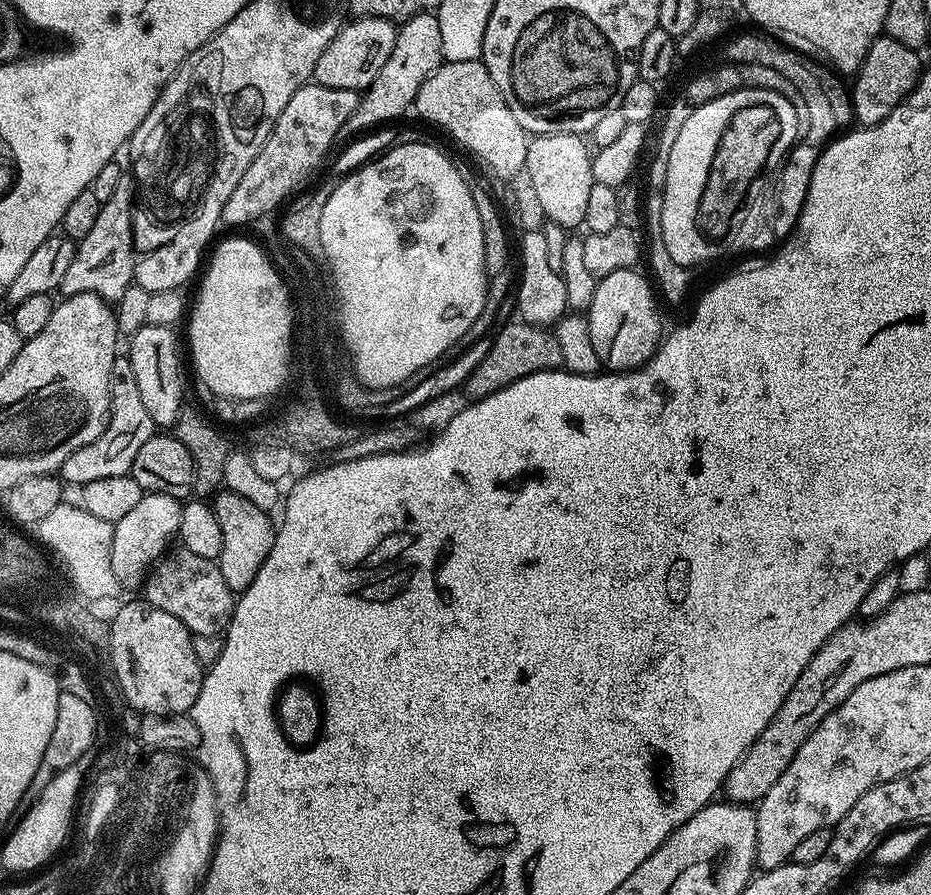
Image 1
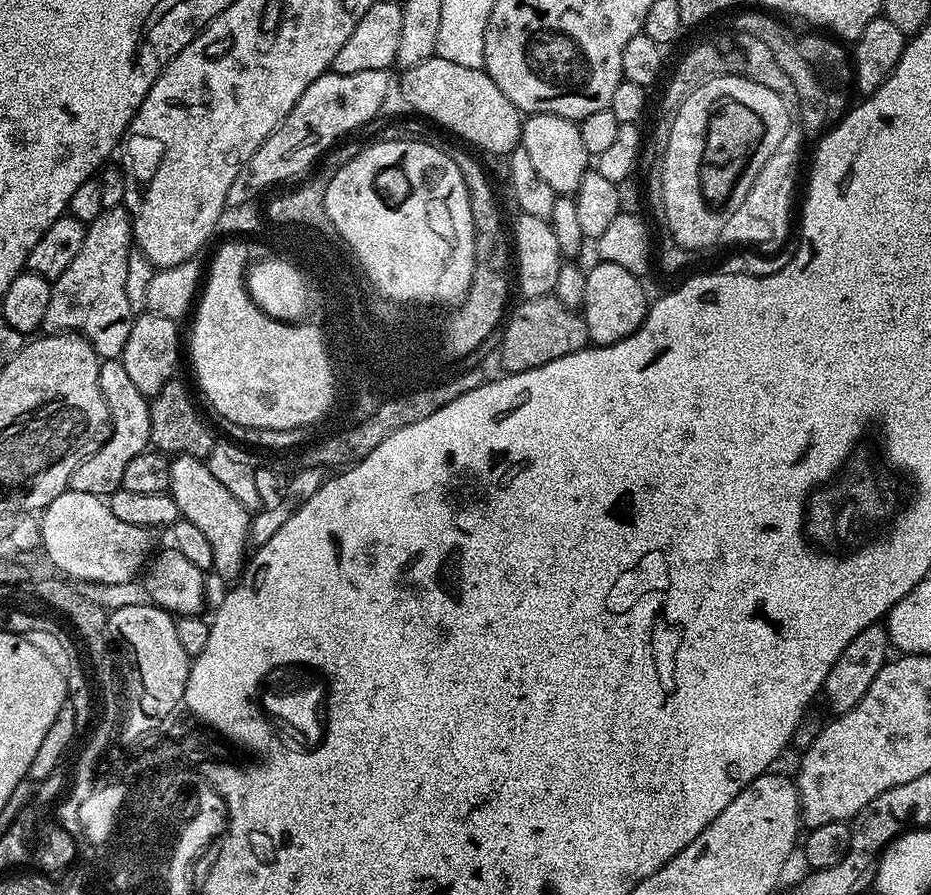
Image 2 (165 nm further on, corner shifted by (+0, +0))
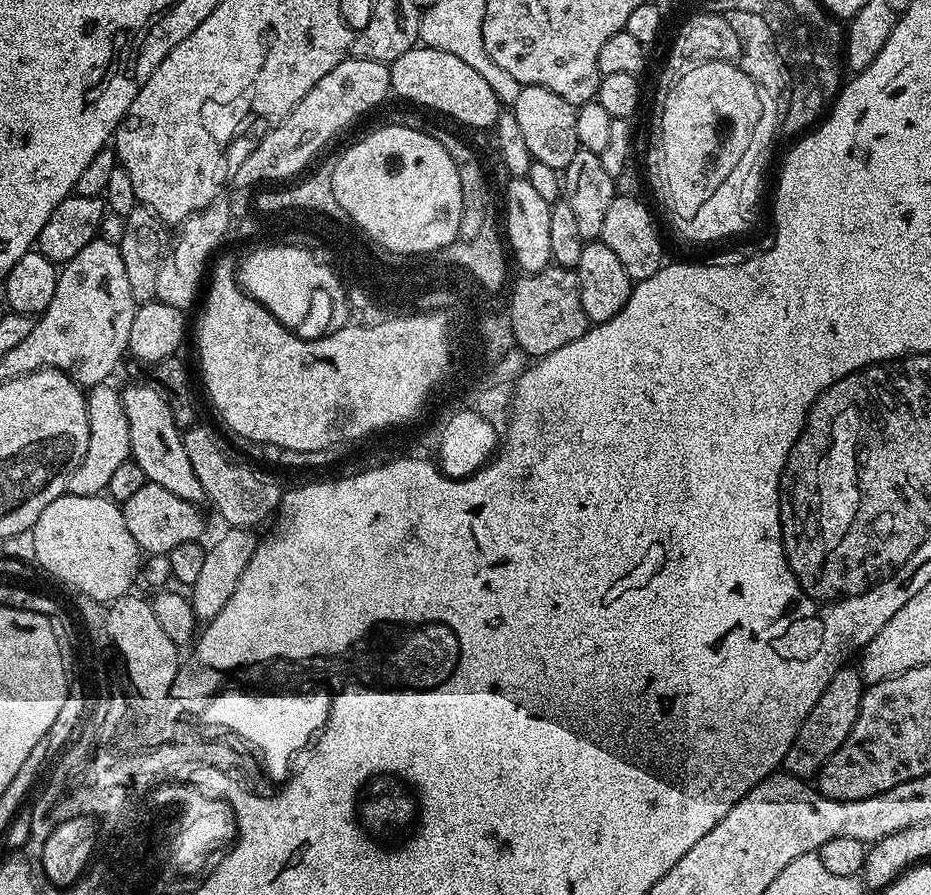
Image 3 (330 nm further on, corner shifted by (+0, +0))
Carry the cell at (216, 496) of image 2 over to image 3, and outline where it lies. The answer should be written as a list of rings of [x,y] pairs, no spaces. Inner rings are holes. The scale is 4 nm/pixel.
[[[132,384],[120,394],[130,422],[130,458],[142,466],[147,483],[162,486],[170,490],[170,494],[178,494],[178,498],[199,505],[205,499],[202,482],[198,482],[198,474],[194,474],[194,466],[190,466],[190,458],[186,458],[186,446],[178,431],[169,397],[159,387],[148,384]]]

